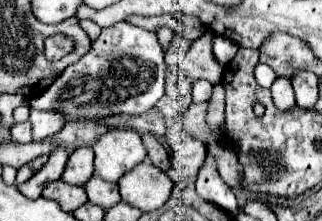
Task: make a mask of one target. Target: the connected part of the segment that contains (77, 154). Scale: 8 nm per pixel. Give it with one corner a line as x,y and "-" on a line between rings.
77,148
67,160
61,180
67,184
85,186
85,182
91,176
93,176
93,150
91,148

